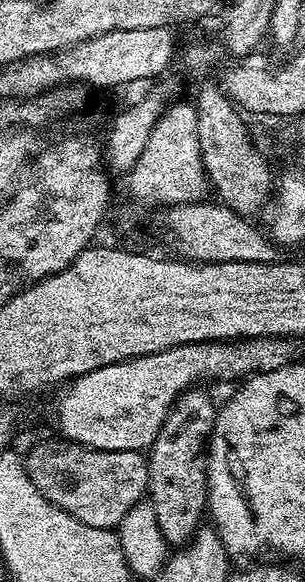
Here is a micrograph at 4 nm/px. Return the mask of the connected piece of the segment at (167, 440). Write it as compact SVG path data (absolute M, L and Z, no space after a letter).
M203 388L186 391L167 413L157 440L149 448L147 494L168 547L186 546L204 521L207 510L207 459L216 413L217 402Z

